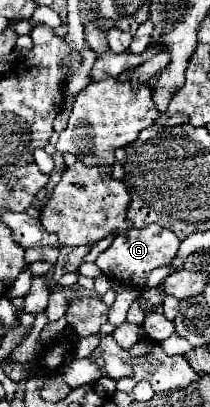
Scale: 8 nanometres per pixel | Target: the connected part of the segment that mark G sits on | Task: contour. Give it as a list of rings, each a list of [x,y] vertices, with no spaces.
[[[152,223],[144,229],[122,231],[112,241],[112,245],[100,253],[98,267],[110,281],[116,281],[124,287],[144,287],[150,271],[156,267],[168,267],[176,257],[176,253],[178,253],[178,237],[172,231]]]

